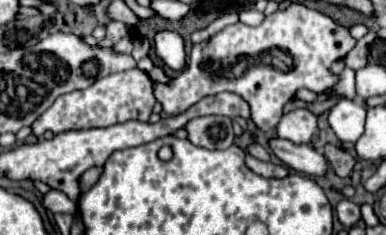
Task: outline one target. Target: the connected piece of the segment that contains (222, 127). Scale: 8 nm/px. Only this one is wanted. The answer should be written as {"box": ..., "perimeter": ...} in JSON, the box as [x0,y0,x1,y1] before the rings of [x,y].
{"box":[187,116,235,148],"perimeter":[[[199,116],[187,122],[187,140],[201,148],[229,148],[235,140],[227,116]]]}

